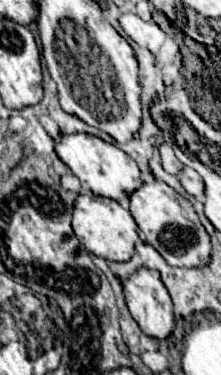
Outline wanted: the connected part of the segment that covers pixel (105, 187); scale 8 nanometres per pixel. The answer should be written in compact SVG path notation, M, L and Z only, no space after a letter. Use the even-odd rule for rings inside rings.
M90 133L62 135L62 139L56 143L54 151L60 157L60 161L66 163L72 169L72 173L80 179L82 189L92 191L94 195L110 197L110 199L122 203L124 207L128 205L130 193L136 191L142 183L136 161L130 155L126 155L120 147L116 147L96 135L90 135Z

